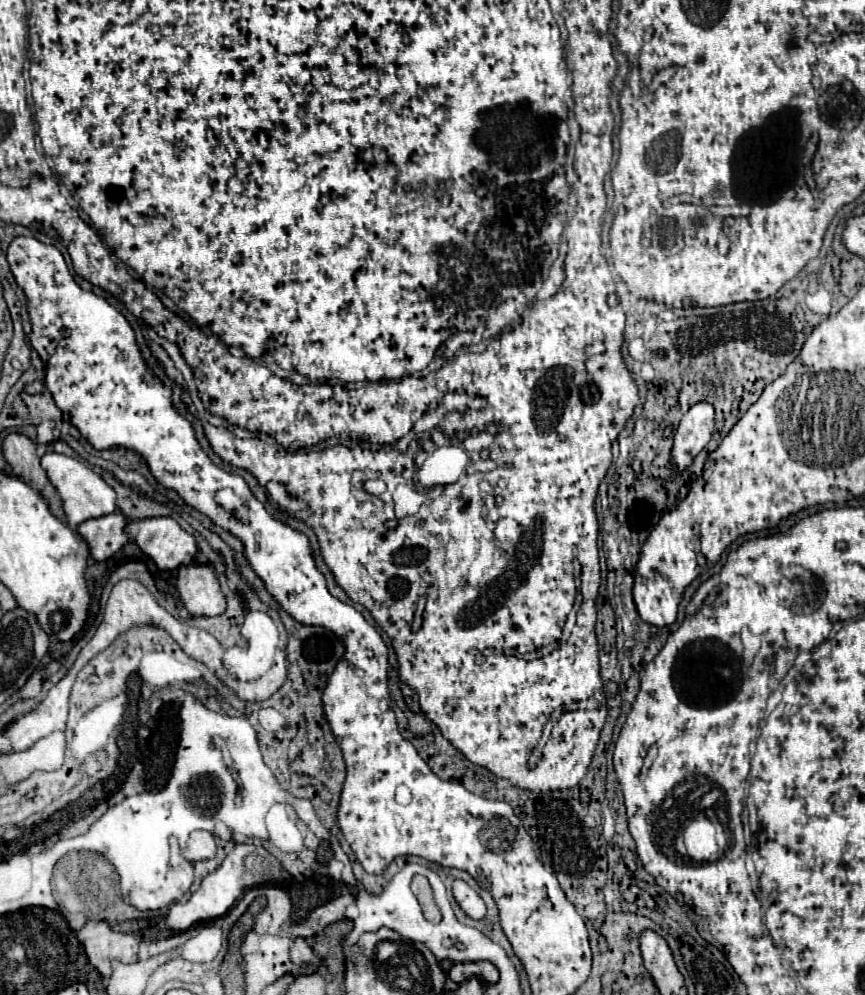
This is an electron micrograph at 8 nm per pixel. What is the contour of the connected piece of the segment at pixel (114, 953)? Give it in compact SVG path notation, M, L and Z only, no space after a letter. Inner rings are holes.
M87 922L77 938L85 946L89 962L105 978L111 976L111 960L121 960L125 964L137 962L139 940L133 934L113 932L105 922Z

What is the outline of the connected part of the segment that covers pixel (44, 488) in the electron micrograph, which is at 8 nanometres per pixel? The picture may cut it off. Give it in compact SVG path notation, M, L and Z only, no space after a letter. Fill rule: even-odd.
M9 434L3 442L3 454L5 460L11 464L13 472L25 480L29 486L33 486L35 490L39 490L51 504L51 512L63 520L65 518L65 510L63 510L63 500L57 492L57 488L51 484L51 480L47 478L47 472L41 468L39 464L39 456L37 456L37 444L27 438L25 434Z

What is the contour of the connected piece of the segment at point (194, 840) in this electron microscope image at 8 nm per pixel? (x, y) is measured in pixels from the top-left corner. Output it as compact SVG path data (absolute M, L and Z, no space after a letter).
M195 830L195 832L191 832L191 836L187 840L187 848L183 850L183 856L189 862L199 862L199 860L213 858L215 850L217 850L217 844L215 844L213 834L207 830Z

